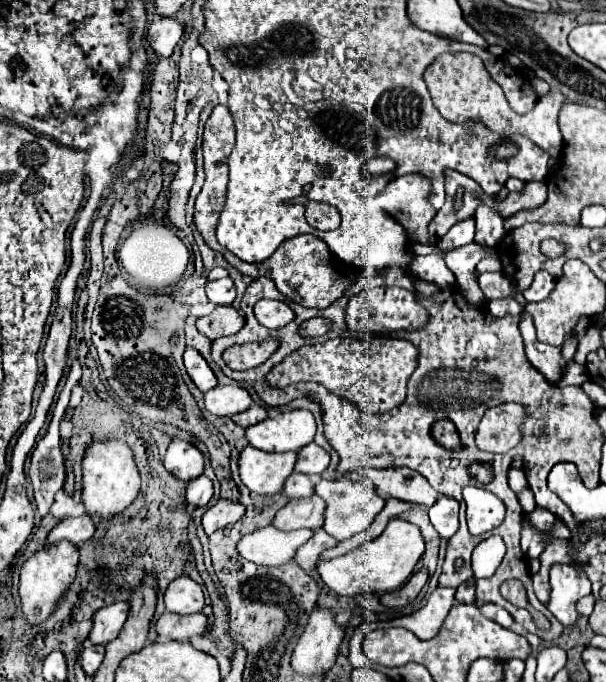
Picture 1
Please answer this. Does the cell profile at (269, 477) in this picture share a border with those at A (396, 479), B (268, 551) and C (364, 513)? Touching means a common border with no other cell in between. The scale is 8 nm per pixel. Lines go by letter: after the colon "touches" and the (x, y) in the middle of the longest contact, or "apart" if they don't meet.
A: apart
B: apart
C: apart

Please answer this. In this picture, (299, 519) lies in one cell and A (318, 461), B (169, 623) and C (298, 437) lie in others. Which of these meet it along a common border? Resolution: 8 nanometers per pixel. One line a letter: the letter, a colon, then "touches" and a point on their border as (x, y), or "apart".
A: apart
B: apart
C: apart

